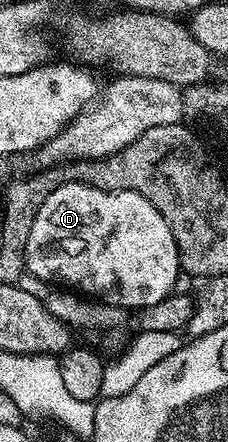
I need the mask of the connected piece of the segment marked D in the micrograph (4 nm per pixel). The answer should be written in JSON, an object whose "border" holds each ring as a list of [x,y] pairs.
{"border":[[[63,183],[58,189],[54,189],[54,193],[50,193],[50,197],[46,197],[42,209],[38,209],[38,217],[34,217],[34,225],[30,225],[30,237],[26,241],[24,250],[24,270],[29,276],[32,274],[34,278],[41,279],[44,283],[56,283],[52,285],[59,285],[64,289],[75,289],[93,300],[109,303],[111,307],[125,309],[139,309],[156,305],[158,301],[162,301],[163,298],[173,293],[176,278],[181,278],[182,275],[180,250],[174,241],[174,233],[170,233],[170,225],[166,225],[166,217],[162,217],[162,213],[158,213],[158,209],[154,209],[154,205],[150,205],[150,201],[146,201],[146,197],[133,191],[94,189],[85,183]]]}

